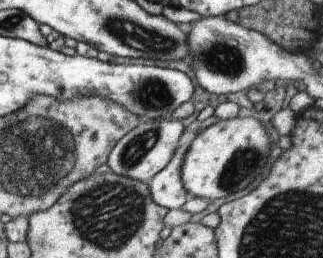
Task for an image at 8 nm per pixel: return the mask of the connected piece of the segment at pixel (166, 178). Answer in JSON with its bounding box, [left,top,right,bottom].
[147,140,190,210]

